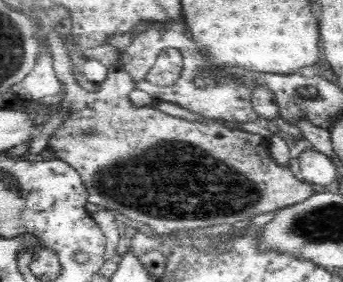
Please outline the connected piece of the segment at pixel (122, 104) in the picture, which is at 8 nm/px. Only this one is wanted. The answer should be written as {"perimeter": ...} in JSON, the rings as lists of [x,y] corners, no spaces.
{"perimeter":[[[49,31],[46,33],[46,42],[52,52],[57,78],[66,92],[56,112],[67,110],[70,113],[50,136],[47,146],[55,152],[58,160],[69,164],[79,173],[91,204],[142,222],[151,227],[156,236],[167,236],[179,230],[206,230],[222,224],[233,226],[245,218],[288,208],[312,196],[315,187],[298,180],[289,167],[278,166],[269,154],[267,139],[260,135],[223,127],[218,120],[198,123],[165,114],[151,105],[134,104],[130,93],[135,89],[135,81],[123,69],[111,68],[100,83],[99,91],[83,89],[75,79],[73,62],[61,35],[57,31]]]}

